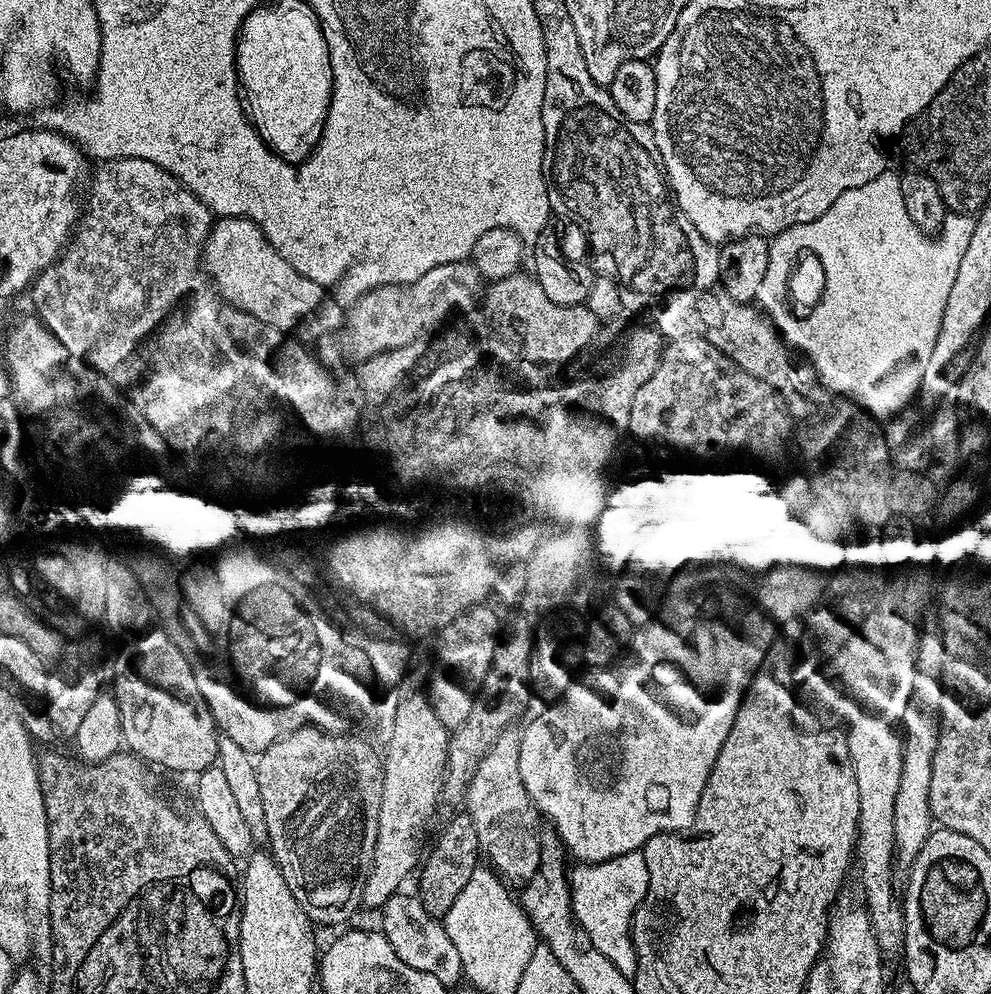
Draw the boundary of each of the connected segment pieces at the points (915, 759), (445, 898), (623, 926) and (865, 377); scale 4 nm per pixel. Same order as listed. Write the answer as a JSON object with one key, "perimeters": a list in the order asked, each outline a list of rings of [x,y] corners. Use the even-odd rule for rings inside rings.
{"perimeters":[[[[917,683],[914,697],[914,712],[917,712],[917,716],[909,714],[902,721],[904,758],[902,782],[895,802],[895,834],[896,855],[899,863],[904,863],[904,866],[911,866],[916,861],[918,850],[924,845],[929,832],[934,828],[930,810],[930,770],[934,762],[934,750],[938,746],[940,700],[943,697],[944,689],[939,683]]],[[[467,814],[456,816],[440,832],[440,837],[432,844],[428,857],[423,857],[420,872],[420,889],[418,895],[431,916],[443,918],[454,904],[455,898],[469,881],[470,876],[477,868],[480,843],[478,830],[474,830],[474,822]]],[[[643,851],[630,852],[615,856],[609,860],[585,863],[570,876],[572,889],[572,914],[577,924],[586,930],[590,942],[617,968],[622,975],[632,978],[636,975],[636,948],[632,945],[632,915],[646,898],[650,874],[646,870],[646,858]]],[[[886,170],[878,174],[878,178],[866,182],[864,186],[854,186],[838,198],[834,198],[834,204],[818,218],[805,224],[790,226],[785,232],[777,232],[771,237],[768,245],[766,278],[762,278],[758,297],[759,307],[766,313],[767,319],[774,325],[777,333],[783,336],[789,345],[797,344],[798,347],[808,351],[807,359],[815,368],[820,383],[829,392],[853,400],[864,411],[877,418],[897,417],[907,409],[904,407],[912,399],[914,401],[917,399],[922,374],[926,374],[926,362],[930,362],[930,354],[934,354],[934,342],[938,342],[938,330],[942,326],[942,314],[950,295],[950,286],[954,283],[954,276],[961,264],[963,251],[970,242],[971,232],[975,230],[975,224],[975,219],[971,215],[948,214],[945,215],[944,224],[935,238],[923,232],[912,221],[910,214],[906,214],[906,202],[902,198],[900,176],[892,173],[892,170]]]]}

